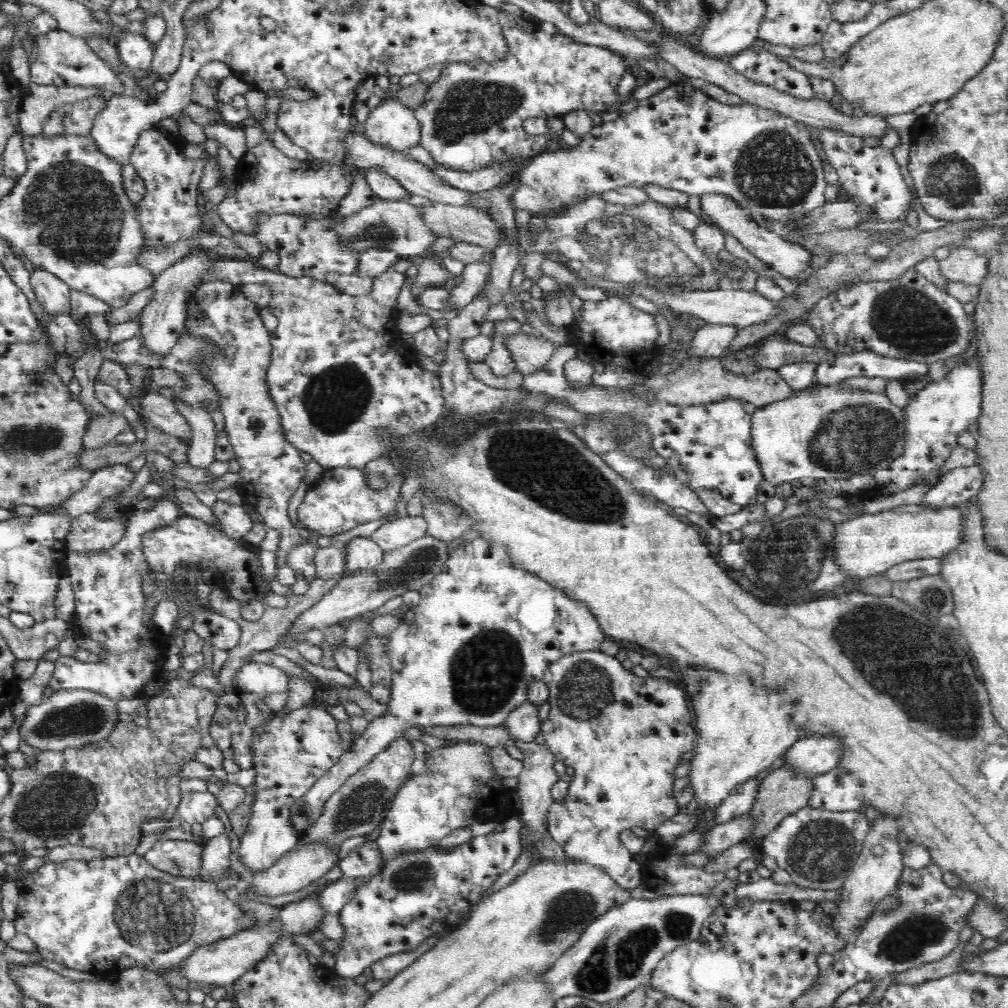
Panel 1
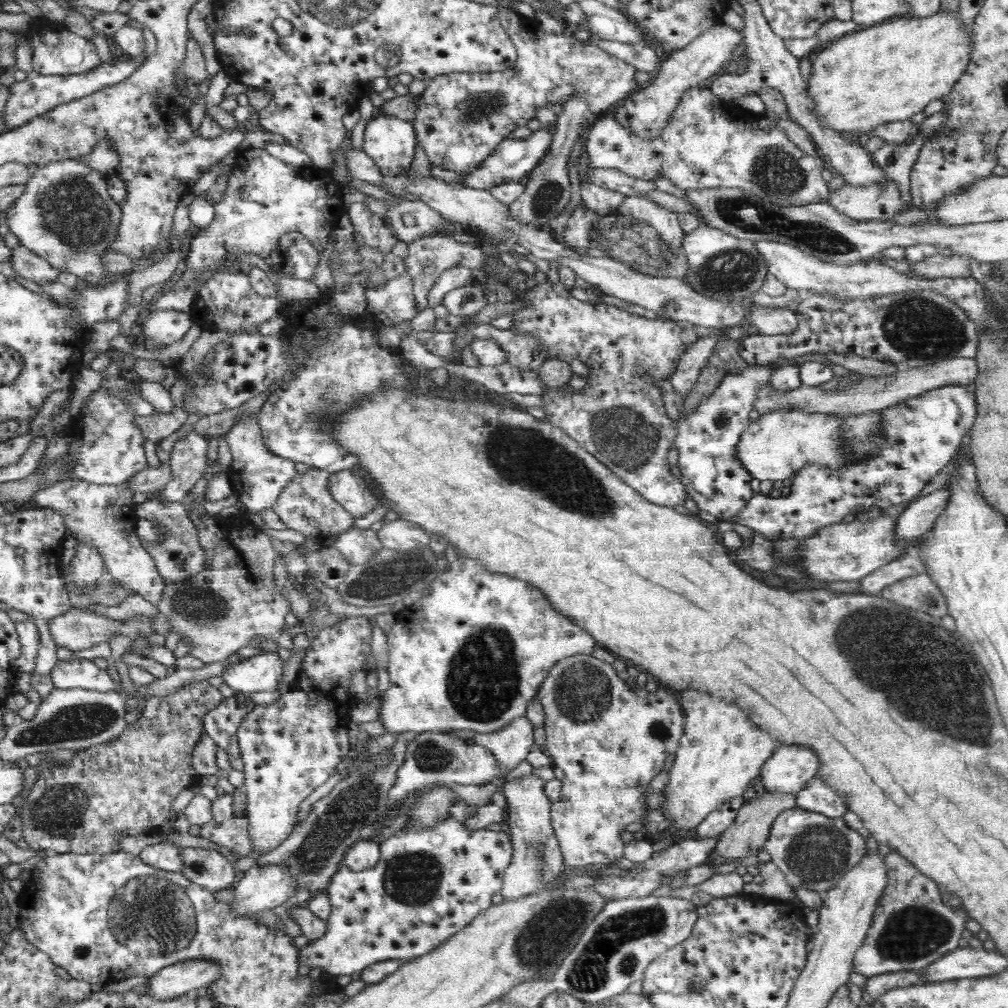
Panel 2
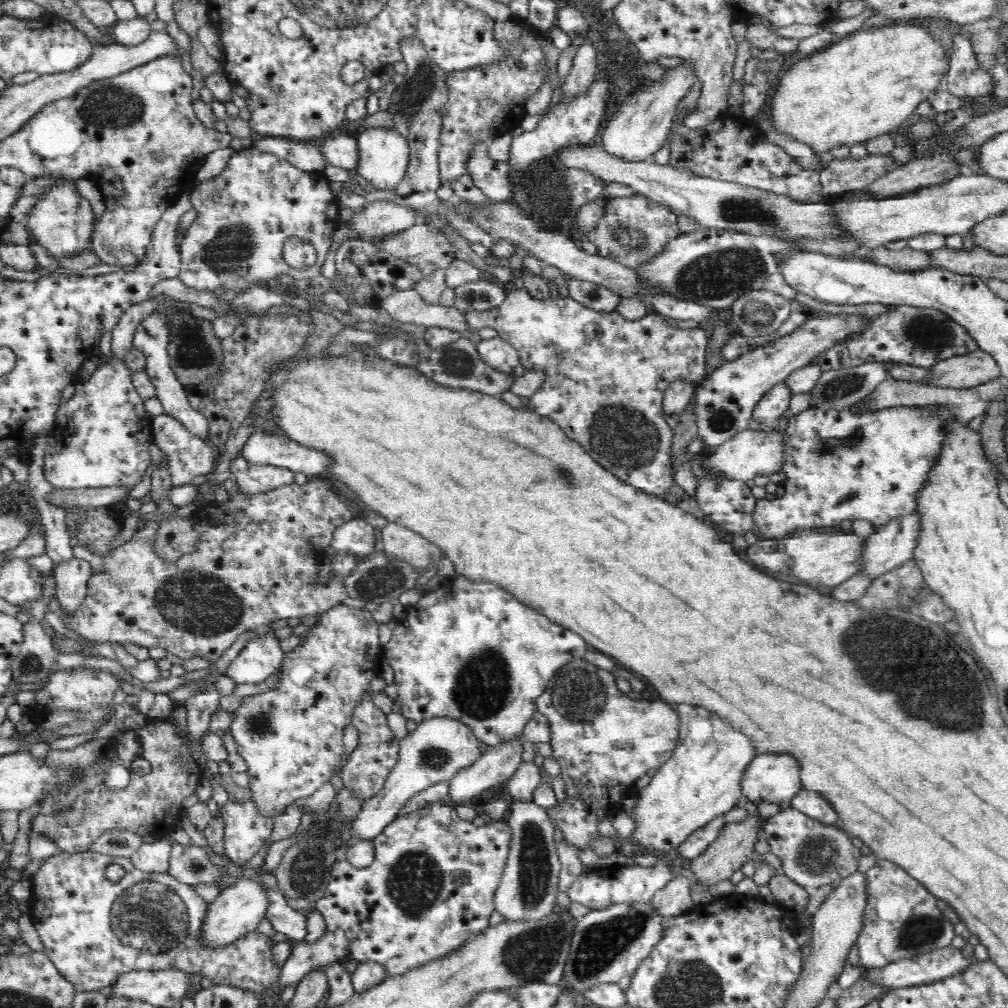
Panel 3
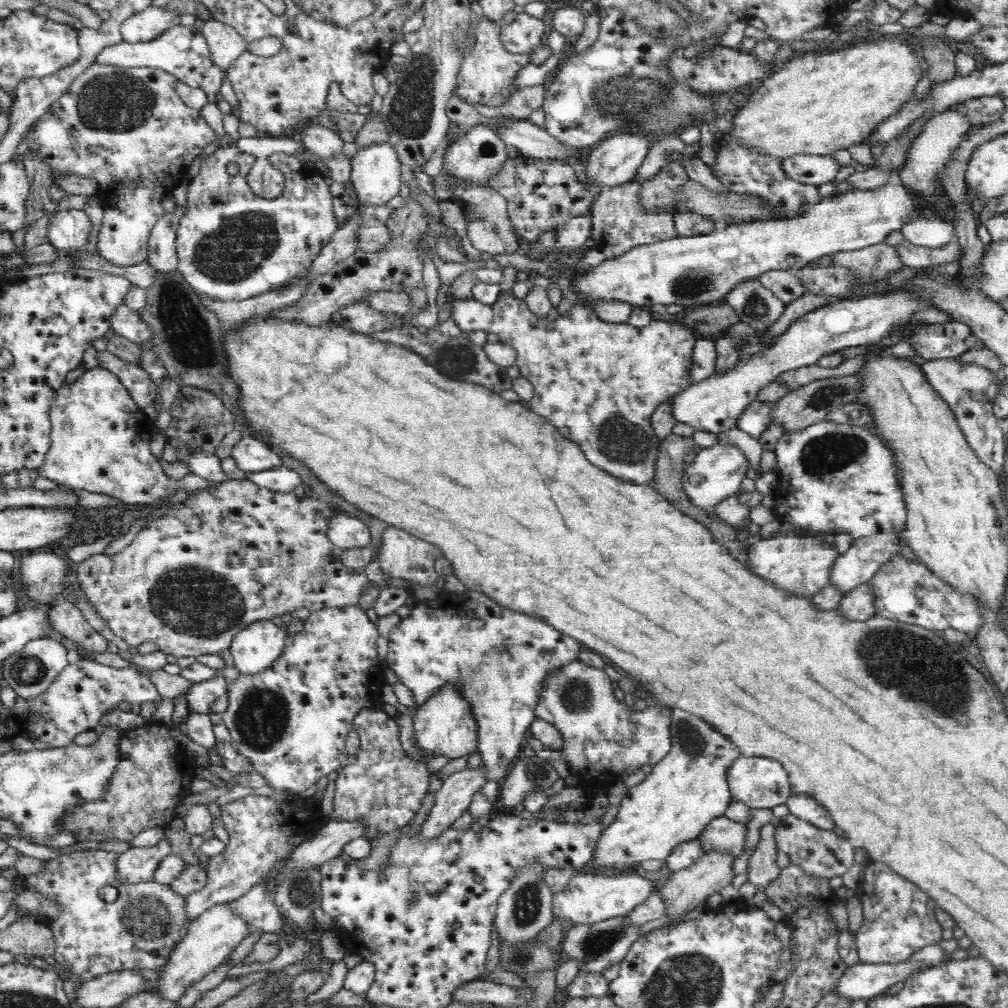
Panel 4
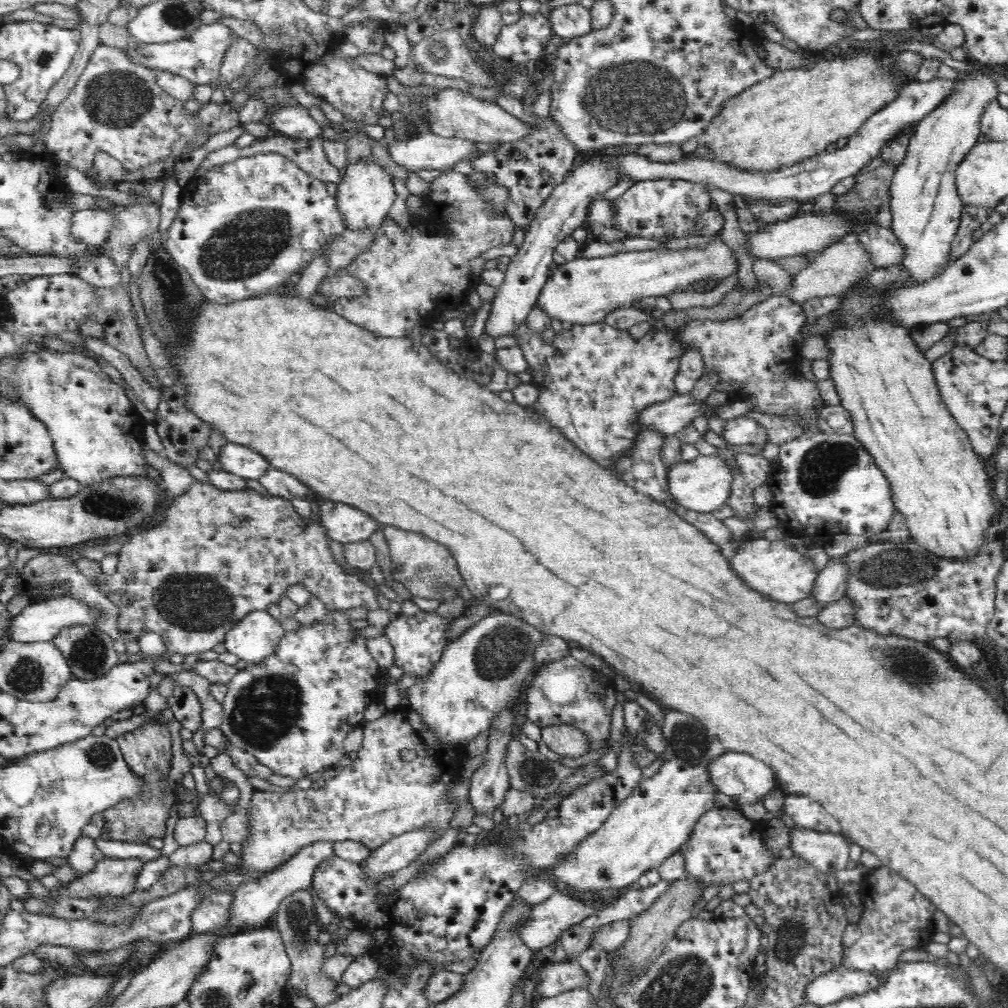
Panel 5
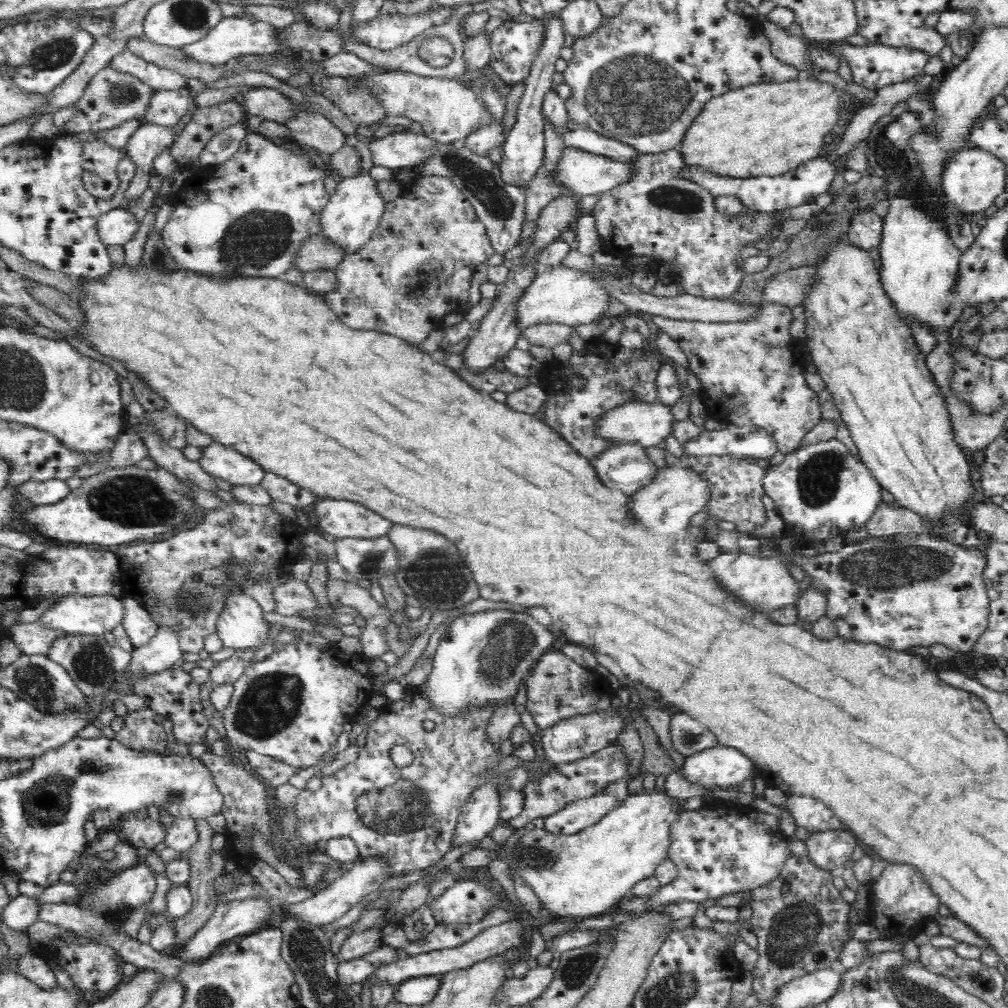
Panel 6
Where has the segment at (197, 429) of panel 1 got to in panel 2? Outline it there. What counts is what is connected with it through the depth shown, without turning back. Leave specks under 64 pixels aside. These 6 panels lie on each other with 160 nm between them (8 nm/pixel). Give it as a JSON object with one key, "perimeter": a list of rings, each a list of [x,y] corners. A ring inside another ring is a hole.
{"perimeter":[[[189,434],[175,442],[168,462],[172,469],[172,480],[158,494],[160,502],[186,502],[189,491],[209,469],[209,440],[204,437]]]}

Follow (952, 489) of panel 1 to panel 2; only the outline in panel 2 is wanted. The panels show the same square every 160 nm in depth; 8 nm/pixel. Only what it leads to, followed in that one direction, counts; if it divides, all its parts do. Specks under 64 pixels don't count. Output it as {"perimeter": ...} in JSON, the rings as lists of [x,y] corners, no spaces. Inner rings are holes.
{"perimeter":[[[946,484],[942,489],[910,502],[896,520],[898,537],[904,542],[912,542],[930,532],[950,504],[950,496],[952,489]]]}

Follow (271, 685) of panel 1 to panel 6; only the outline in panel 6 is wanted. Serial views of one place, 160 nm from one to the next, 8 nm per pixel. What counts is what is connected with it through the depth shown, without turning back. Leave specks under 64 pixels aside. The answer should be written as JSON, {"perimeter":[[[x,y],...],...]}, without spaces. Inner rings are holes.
{"perimeter":[[[232,594],[225,612],[217,619],[217,633],[226,648],[258,650],[269,642],[270,624],[260,604],[250,595]]]}

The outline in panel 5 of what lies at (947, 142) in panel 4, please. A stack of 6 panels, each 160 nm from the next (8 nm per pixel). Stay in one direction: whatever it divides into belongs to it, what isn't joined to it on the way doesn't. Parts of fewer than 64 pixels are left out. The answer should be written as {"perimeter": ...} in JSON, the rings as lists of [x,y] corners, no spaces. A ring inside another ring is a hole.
{"perimeter":[[[972,70],[964,74],[962,78],[960,78],[960,84],[956,86],[956,90],[954,90],[955,94],[951,95],[944,104],[940,105],[934,112],[930,112],[924,120],[921,120],[913,129],[911,135],[909,135],[909,143],[902,159],[902,162],[897,166],[896,172],[893,174],[893,181],[891,184],[890,196],[890,208],[892,213],[892,232],[898,237],[900,243],[906,247],[906,256],[904,256],[904,262],[900,262],[900,265],[904,265],[906,269],[908,269],[908,273],[910,273],[910,278],[906,280],[906,283],[919,283],[929,279],[930,277],[935,277],[939,275],[944,269],[951,249],[952,241],[954,240],[957,230],[960,224],[960,216],[962,212],[962,208],[964,206],[961,201],[960,195],[957,191],[956,184],[956,170],[958,170],[959,164],[962,162],[963,158],[970,152],[970,149],[973,146],[976,146],[981,139],[981,116],[984,112],[984,107],[987,106],[994,98],[997,98],[999,92],[997,89],[997,82],[992,78],[991,74],[984,74],[982,72],[978,72],[978,70]]]}

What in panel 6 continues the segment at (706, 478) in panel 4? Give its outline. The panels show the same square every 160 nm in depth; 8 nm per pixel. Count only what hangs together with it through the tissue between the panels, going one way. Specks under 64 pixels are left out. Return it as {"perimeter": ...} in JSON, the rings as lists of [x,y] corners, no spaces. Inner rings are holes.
{"perimeter":[[[680,464],[666,466],[659,469],[656,478],[638,492],[630,495],[634,500],[634,512],[638,518],[666,534],[674,534],[688,528],[694,514],[704,510],[706,504],[712,500],[712,481],[702,477],[702,473],[693,467],[685,467]]]}

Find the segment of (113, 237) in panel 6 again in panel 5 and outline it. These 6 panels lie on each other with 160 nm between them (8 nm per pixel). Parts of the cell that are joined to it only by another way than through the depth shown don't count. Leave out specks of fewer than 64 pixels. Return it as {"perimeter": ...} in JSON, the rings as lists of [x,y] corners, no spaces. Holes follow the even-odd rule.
{"perimeter":[[[102,209],[74,211],[69,223],[70,238],[86,246],[100,247],[113,225],[113,215]]]}

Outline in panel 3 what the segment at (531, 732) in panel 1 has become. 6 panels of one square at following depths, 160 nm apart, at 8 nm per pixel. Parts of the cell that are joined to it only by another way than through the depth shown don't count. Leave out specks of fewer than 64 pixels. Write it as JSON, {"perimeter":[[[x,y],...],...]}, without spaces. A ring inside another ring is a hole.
{"perimeter":[[[522,734],[508,742],[490,745],[483,752],[482,758],[475,764],[468,766],[466,770],[462,770],[462,773],[451,780],[449,786],[450,801],[452,800],[452,803],[456,804],[456,807],[464,806],[464,804],[475,802],[481,793],[497,788],[502,783],[507,782],[523,762],[522,754],[524,754],[524,744],[526,744],[526,741],[527,739]]]}

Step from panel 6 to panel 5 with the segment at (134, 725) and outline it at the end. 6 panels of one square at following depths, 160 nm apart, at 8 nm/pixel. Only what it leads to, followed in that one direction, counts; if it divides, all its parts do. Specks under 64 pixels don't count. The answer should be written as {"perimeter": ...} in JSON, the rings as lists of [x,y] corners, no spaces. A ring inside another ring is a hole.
{"perimeter":[[[146,718],[146,722],[131,731],[118,735],[115,739],[119,743],[124,760],[129,766],[130,773],[142,782],[139,794],[134,798],[124,798],[115,803],[109,810],[102,812],[103,840],[120,840],[146,844],[152,838],[164,838],[166,835],[166,821],[172,819],[170,812],[176,804],[174,788],[170,786],[170,770],[174,770],[174,738],[170,737],[168,725],[154,719]]]}

